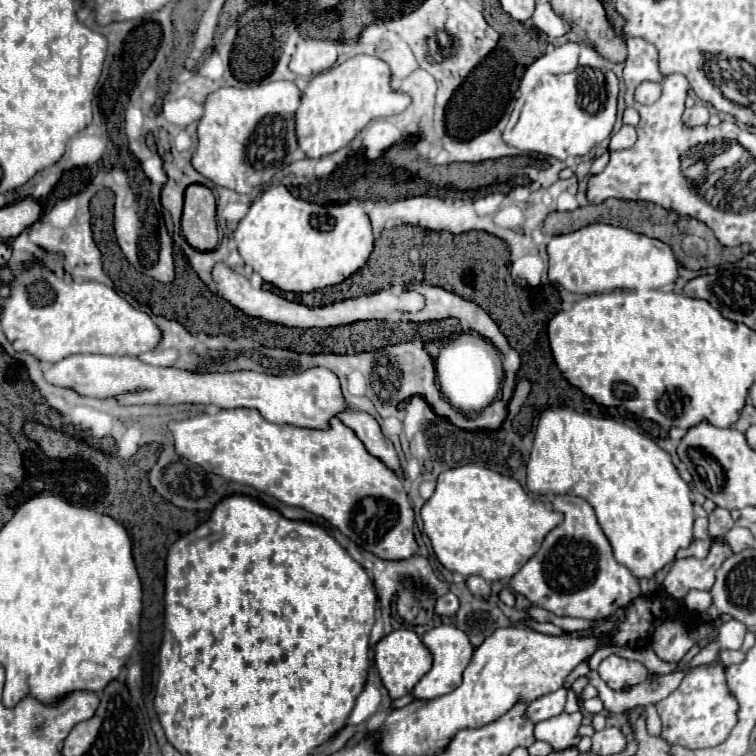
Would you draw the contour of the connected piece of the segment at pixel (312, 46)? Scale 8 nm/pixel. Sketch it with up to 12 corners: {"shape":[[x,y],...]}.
{"shape":[[301,40],[289,62],[299,76],[337,62],[337,42]]}

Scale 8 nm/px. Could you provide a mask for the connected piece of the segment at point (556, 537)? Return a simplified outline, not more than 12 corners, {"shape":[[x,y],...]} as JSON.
{"shape":[[591,504],[565,520],[509,580],[557,616],[605,618],[641,594]]}

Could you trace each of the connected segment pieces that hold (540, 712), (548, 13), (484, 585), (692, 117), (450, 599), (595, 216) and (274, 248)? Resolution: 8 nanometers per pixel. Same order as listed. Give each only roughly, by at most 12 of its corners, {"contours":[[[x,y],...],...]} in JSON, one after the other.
{"contours":[[[567,688],[533,700],[527,716],[533,722],[565,710]],[[537,2],[531,22],[549,38],[563,36],[567,24],[549,2]],[[469,576],[471,594],[487,598],[491,594],[489,582],[481,576]],[[695,104],[683,116],[685,124],[701,126],[709,120],[709,110]],[[453,592],[437,600],[437,614],[453,616],[457,596]],[[609,198],[553,212],[543,234],[595,222],[665,240],[689,270],[737,262],[727,248],[695,218],[651,202]],[[283,184],[233,238],[285,292],[343,282],[375,240],[357,200],[319,206]]]}

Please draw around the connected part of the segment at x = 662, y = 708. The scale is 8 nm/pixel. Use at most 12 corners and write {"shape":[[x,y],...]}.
{"shape":[[721,664],[697,666],[657,702],[661,736],[721,744],[737,722]]}

